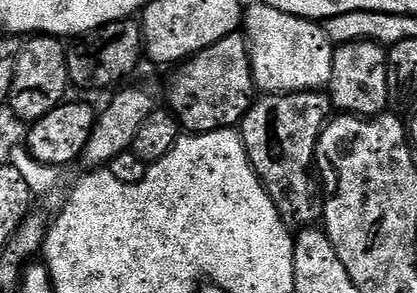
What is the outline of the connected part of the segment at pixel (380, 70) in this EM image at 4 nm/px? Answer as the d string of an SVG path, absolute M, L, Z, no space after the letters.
M347 42L332 51L332 67L326 93L340 114L355 114L358 118L374 118L389 109L388 81L386 80L385 47L376 42Z

